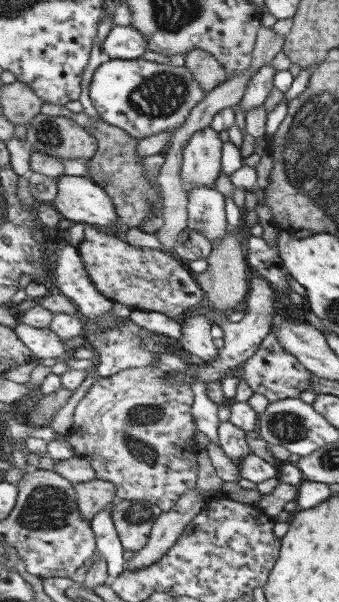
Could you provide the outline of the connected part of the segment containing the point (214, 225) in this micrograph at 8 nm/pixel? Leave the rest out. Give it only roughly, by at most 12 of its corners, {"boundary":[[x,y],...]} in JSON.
{"boundary":[[205,185],[188,195],[187,229],[213,245],[229,236],[225,196]]}

